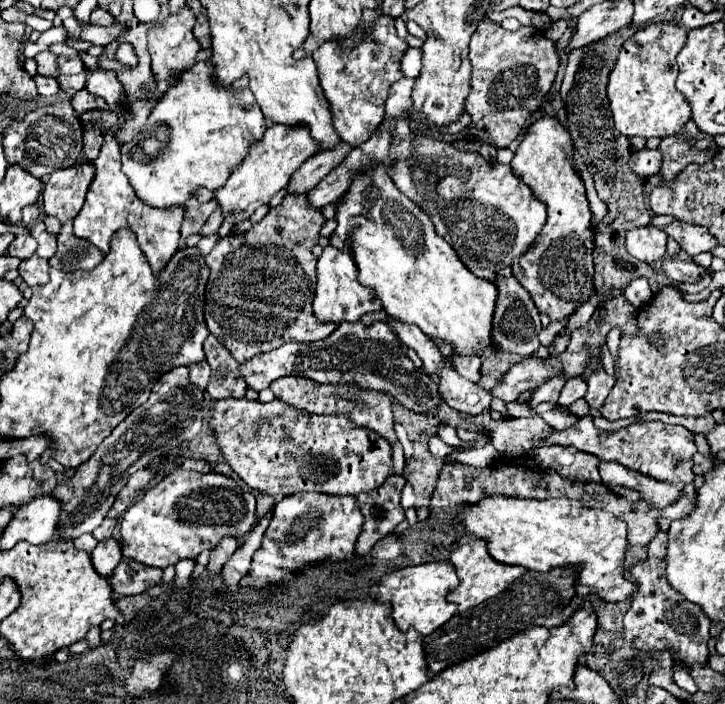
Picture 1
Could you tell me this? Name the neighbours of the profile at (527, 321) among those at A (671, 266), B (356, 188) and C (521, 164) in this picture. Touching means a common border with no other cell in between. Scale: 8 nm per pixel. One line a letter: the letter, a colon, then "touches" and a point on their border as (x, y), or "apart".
A: apart
B: touches (493, 314)
C: touches (527, 293)

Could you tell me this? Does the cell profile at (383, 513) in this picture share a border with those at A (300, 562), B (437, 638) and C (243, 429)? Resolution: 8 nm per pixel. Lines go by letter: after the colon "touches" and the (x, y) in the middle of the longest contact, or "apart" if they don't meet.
A: touches (361, 524)
B: apart
C: touches (371, 490)

